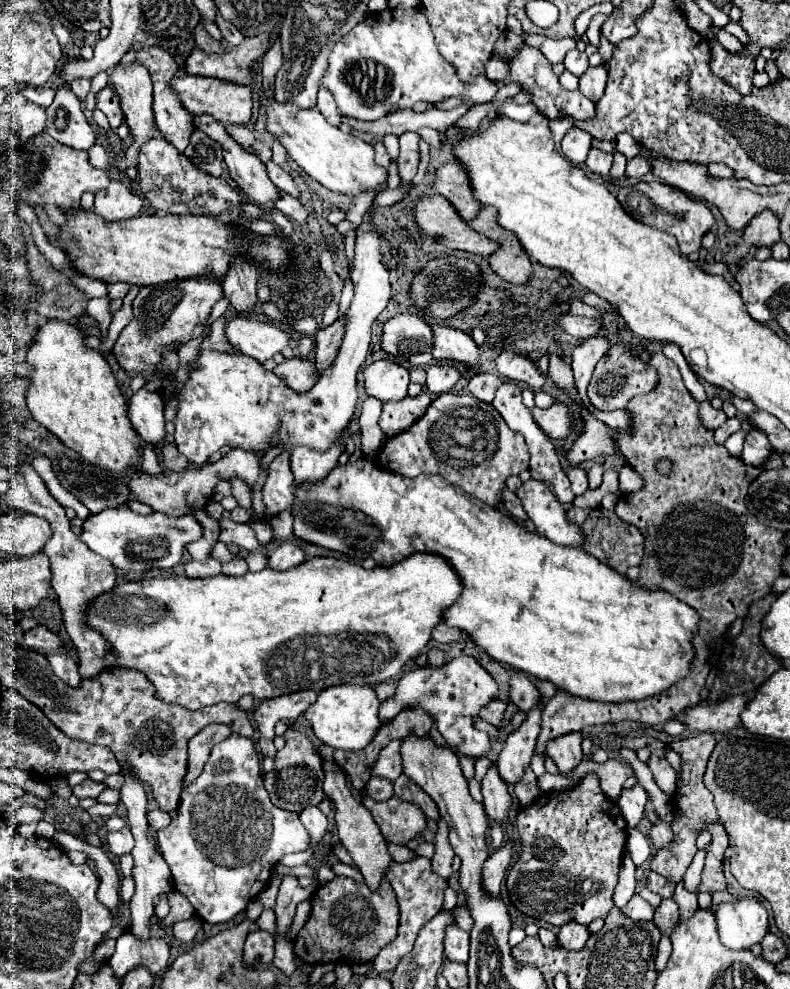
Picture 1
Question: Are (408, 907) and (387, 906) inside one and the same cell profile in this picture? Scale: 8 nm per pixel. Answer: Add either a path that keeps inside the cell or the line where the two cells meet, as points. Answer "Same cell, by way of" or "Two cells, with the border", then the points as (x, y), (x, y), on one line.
Two cells, with the border (387, 946), (396, 938), (397, 928), (399, 927), (399, 915), (395, 892), (393, 892), (393, 887), (385, 877)

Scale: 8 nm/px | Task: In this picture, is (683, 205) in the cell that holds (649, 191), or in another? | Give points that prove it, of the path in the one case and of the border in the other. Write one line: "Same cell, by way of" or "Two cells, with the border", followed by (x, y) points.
Same cell, by way of (675, 209)

